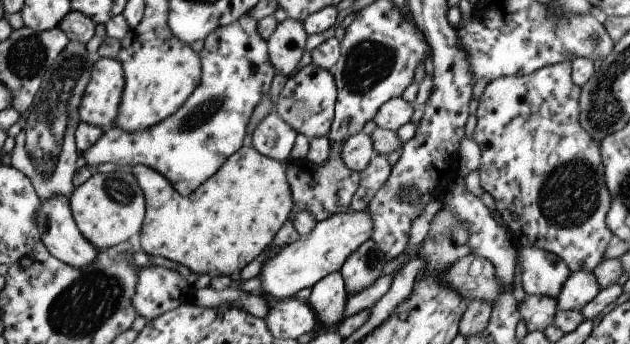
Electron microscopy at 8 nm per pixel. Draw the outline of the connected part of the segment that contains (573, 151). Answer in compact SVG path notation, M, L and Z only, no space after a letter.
M558 62L549 66L541 67L528 75L500 76L489 81L477 99L475 112L475 126L473 127L473 140L478 144L480 159L478 166L479 185L483 192L488 192L494 199L495 211L498 219L502 219L502 227L506 227L506 235L509 242L515 248L535 247L556 254L568 267L570 273L577 271L591 272L598 265L604 255L606 245L614 239L613 233L606 227L605 217L609 210L610 196L605 186L603 176L604 166L601 162L598 140L592 139L580 127L579 116L579 93L581 86L577 86L571 78L571 62Z

